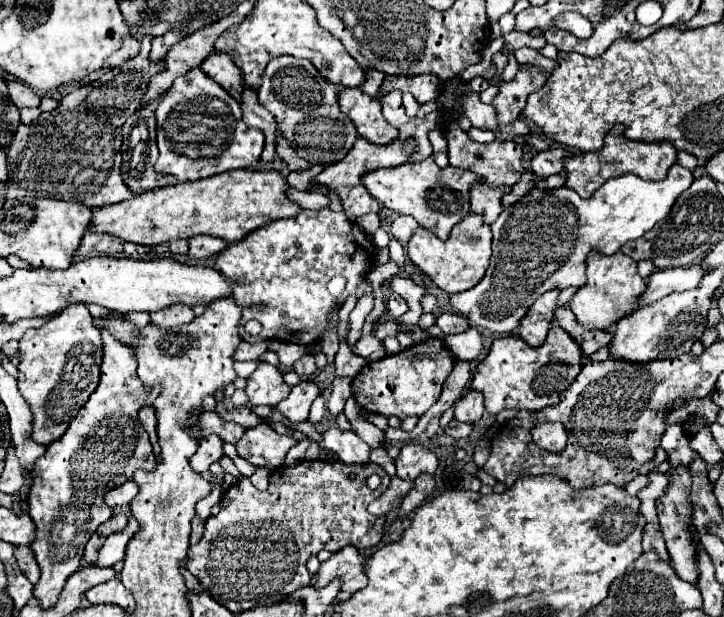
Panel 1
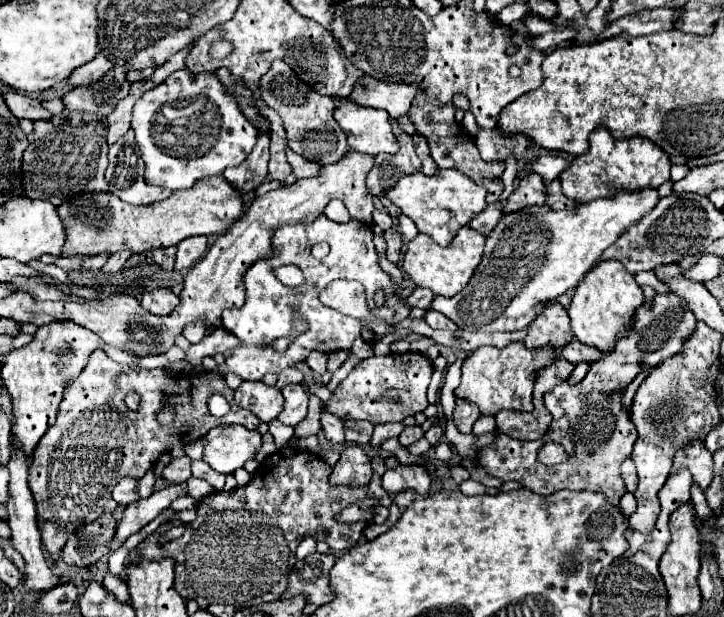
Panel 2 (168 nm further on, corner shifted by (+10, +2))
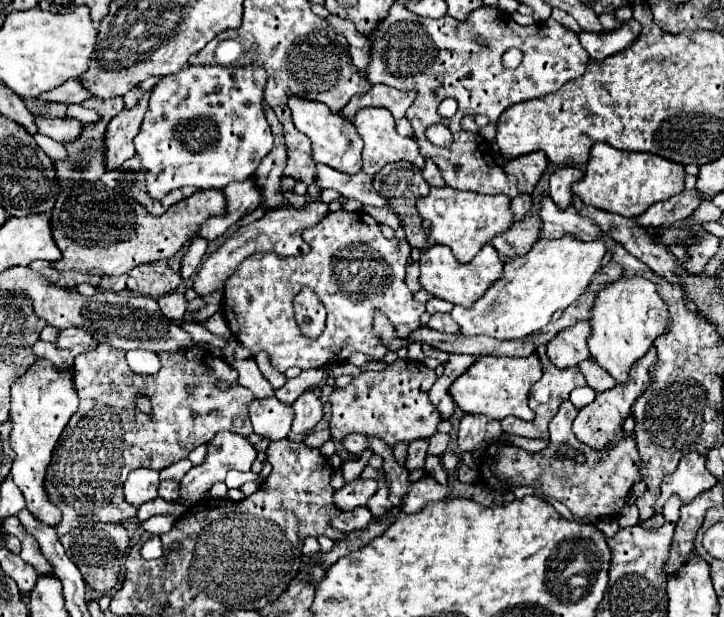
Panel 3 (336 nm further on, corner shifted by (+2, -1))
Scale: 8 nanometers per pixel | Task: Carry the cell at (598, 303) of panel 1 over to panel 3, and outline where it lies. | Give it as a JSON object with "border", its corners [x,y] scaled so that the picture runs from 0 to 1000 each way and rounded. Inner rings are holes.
{"border":[[[859,449],[829,472],[818,501],[815,527],[818,546],[812,549],[812,562],[820,585],[840,601],[851,621],[865,621],[870,595],[895,572],[906,546],[923,540],[923,498],[906,475],[906,462],[901,455]]]}

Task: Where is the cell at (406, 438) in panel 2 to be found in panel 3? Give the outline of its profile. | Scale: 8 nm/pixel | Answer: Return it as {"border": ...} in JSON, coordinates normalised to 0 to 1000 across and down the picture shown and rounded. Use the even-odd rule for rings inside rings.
{"border":[[[577,712],[572,721],[564,721],[564,737],[561,737],[561,750],[558,750],[558,757],[564,763],[572,763],[572,760],[583,760],[586,757],[588,724],[591,724],[591,718],[586,712]]]}

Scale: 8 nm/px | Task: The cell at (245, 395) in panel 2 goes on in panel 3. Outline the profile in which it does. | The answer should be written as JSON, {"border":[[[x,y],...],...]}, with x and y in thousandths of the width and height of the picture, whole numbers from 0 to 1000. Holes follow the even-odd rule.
{"border":[[[370,643],[345,653],[345,679],[354,705],[373,715],[387,715],[398,708],[406,669],[401,656],[387,653],[381,643]]]}

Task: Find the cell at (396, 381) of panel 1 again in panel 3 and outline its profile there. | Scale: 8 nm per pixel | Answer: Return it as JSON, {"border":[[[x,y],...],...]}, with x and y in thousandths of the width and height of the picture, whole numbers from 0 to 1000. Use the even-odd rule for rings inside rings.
{"border":[[[550,582],[530,601],[500,601],[494,611],[486,611],[483,624],[475,630],[461,627],[456,637],[459,712],[472,715],[483,702],[500,702],[528,712],[536,724],[594,712],[608,686],[608,669],[591,647],[591,634],[602,614],[602,605],[586,588]]]}

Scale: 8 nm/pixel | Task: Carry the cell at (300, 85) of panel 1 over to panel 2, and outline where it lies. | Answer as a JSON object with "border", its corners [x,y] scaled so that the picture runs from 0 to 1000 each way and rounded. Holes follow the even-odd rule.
{"border":[[[378,97],[376,110],[359,126],[359,152],[362,162],[390,191],[395,204],[395,230],[417,256],[448,269],[467,263],[475,253],[475,246],[481,246],[475,211],[459,188],[464,175],[461,159],[442,156],[436,146],[425,143],[425,136],[420,136],[392,97]]]}

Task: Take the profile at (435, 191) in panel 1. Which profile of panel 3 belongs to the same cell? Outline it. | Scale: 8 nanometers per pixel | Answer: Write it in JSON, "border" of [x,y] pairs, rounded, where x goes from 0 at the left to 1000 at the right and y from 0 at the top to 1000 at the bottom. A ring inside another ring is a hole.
{"border":[[[597,303],[594,316],[577,323],[577,345],[597,361],[594,384],[627,407],[635,426],[646,426],[655,413],[677,394],[685,381],[702,374],[710,361],[702,316],[660,316],[652,310],[633,310],[624,303]]]}

